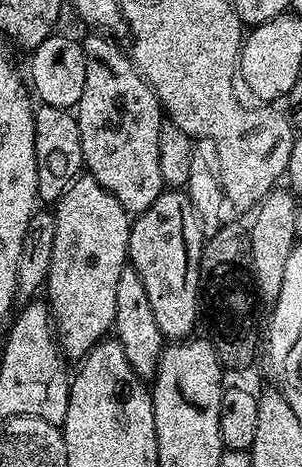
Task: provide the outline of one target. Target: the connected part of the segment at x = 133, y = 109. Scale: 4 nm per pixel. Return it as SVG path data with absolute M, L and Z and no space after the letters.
M90 35L81 40L82 49L86 53L86 68L84 69L84 93L80 93L80 101L76 108L76 118L80 129L80 145L82 146L82 161L85 170L131 216L137 217L160 197L164 184L160 177L160 125L164 122L164 112L154 91L147 85L141 73L134 67L134 61L125 50L122 51L110 39L102 35Z

